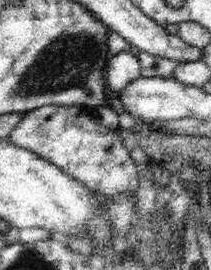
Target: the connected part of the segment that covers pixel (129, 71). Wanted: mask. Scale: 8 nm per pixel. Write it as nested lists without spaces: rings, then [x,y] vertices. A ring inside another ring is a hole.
[[[132,49],[114,54],[105,65],[105,80],[109,82],[109,88],[118,99],[127,82],[141,76],[140,61],[136,51]]]

